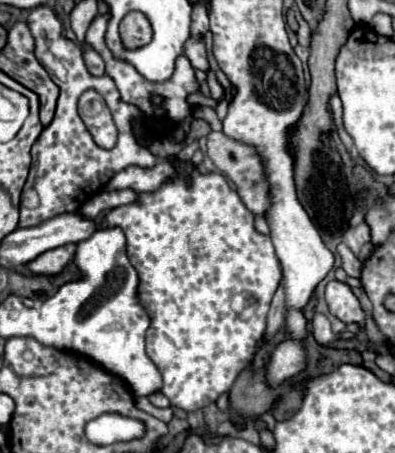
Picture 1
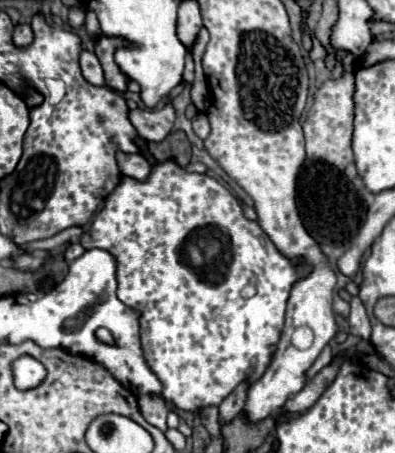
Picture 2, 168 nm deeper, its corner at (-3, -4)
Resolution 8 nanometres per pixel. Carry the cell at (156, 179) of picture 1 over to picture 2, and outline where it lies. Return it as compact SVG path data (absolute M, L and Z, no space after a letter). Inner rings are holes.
M117 154L117 160L119 160L119 168L125 176L129 178L137 178L137 180L145 180L149 178L149 162L141 156L141 154Z

